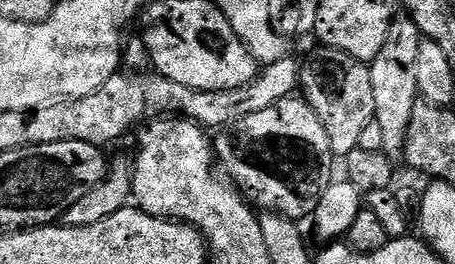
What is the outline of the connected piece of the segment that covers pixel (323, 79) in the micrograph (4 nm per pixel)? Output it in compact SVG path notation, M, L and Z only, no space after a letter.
M318 47L307 61L300 65L300 93L307 103L320 115L320 123L328 131L328 143L332 143L335 158L345 159L358 148L364 127L374 120L372 99L372 75L367 62L352 59L339 49Z

